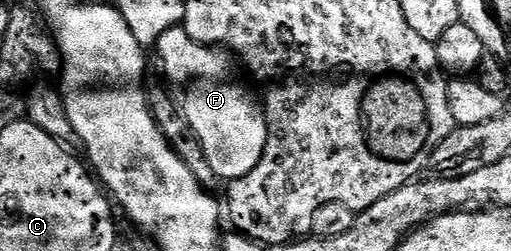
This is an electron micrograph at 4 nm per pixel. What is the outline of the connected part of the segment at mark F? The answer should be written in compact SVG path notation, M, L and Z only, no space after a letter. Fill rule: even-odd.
M183 27L171 28L162 34L155 44L155 51L161 56L161 65L169 76L168 84L179 98L181 112L185 114L187 123L199 136L206 159L215 175L222 182L228 183L238 181L251 172L263 155L269 129L265 126L265 115L258 98L257 101L253 98L252 91L237 78L237 73L233 70L234 58L224 48L200 45L198 41L191 39L191 35L187 35Z

